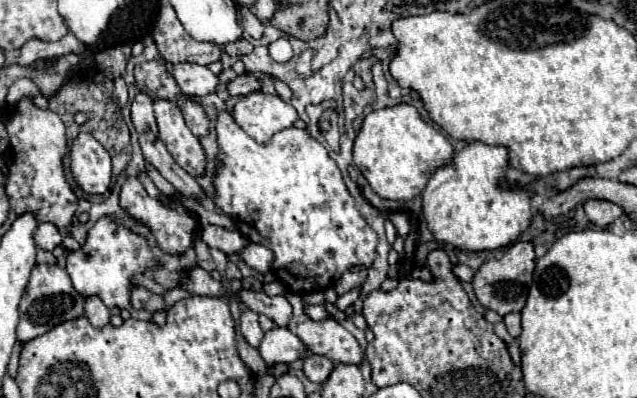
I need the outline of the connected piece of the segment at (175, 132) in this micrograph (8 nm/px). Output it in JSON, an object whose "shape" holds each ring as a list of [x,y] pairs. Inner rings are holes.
{"shape":[[[156,99],[154,115],[160,129],[160,139],[166,143],[176,163],[190,175],[200,175],[206,159],[198,137],[188,129],[178,105],[168,99]]]}

